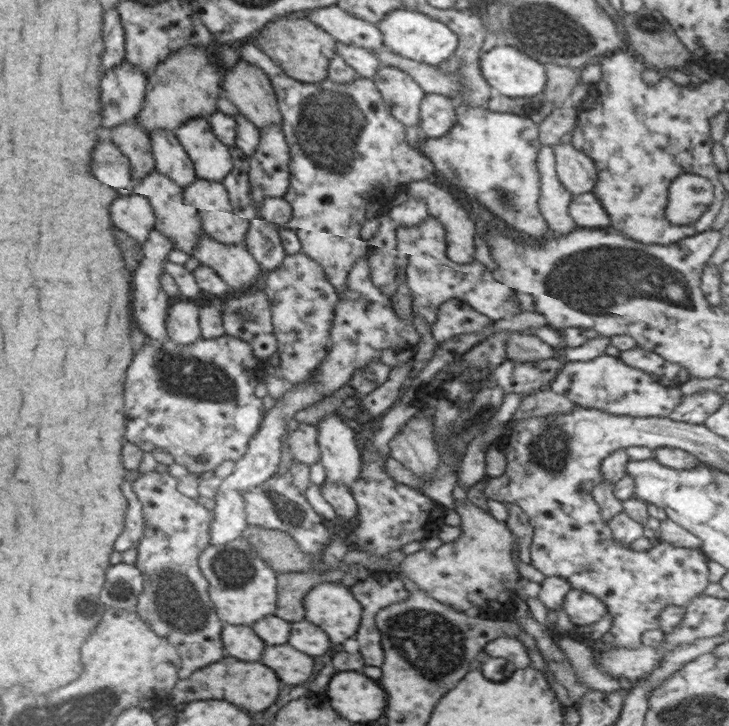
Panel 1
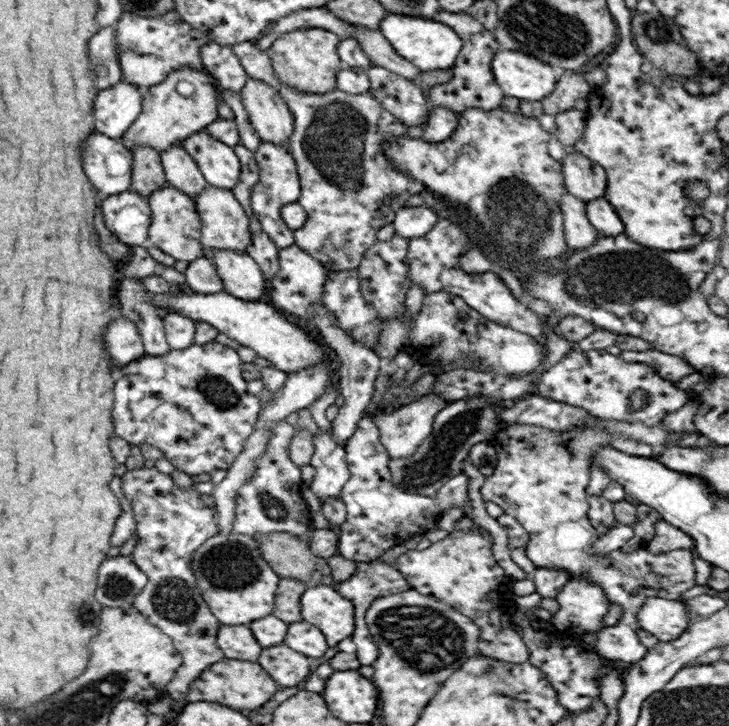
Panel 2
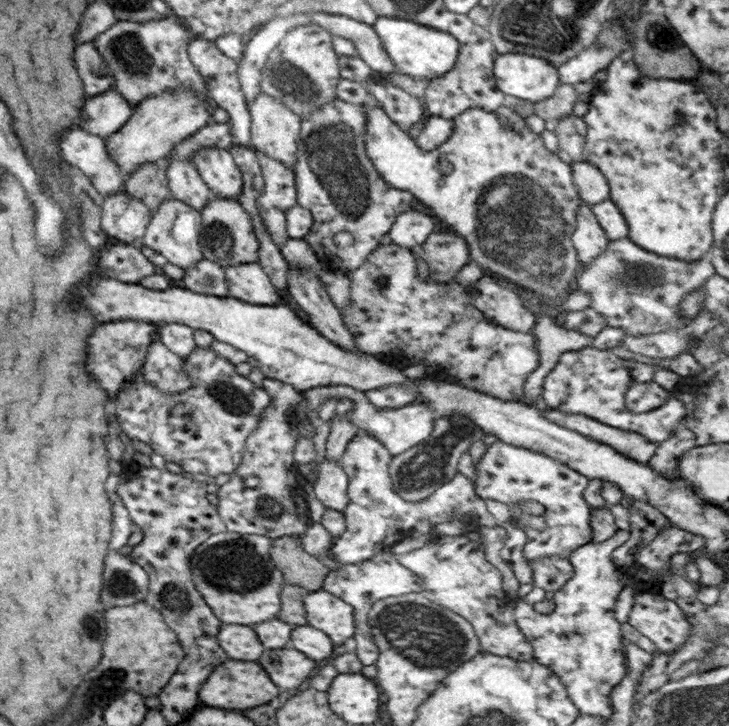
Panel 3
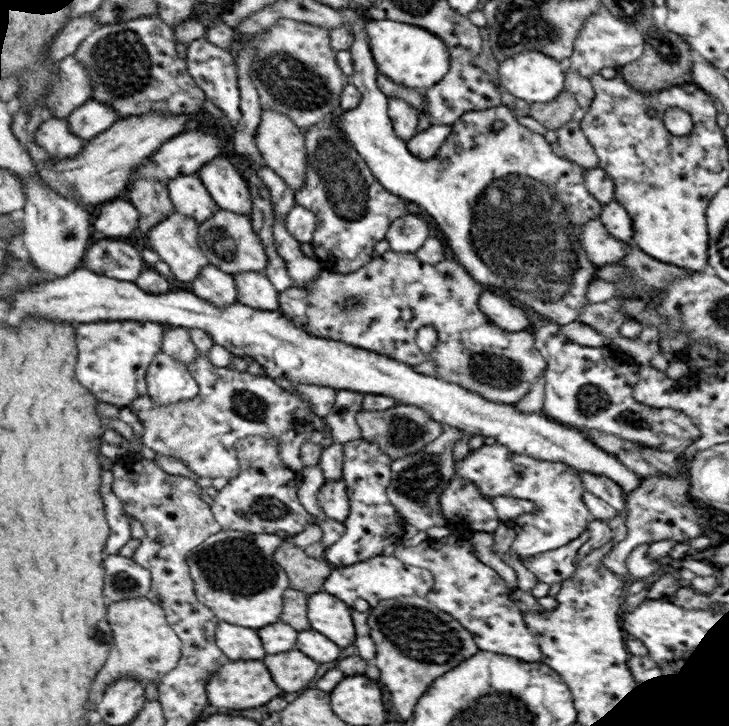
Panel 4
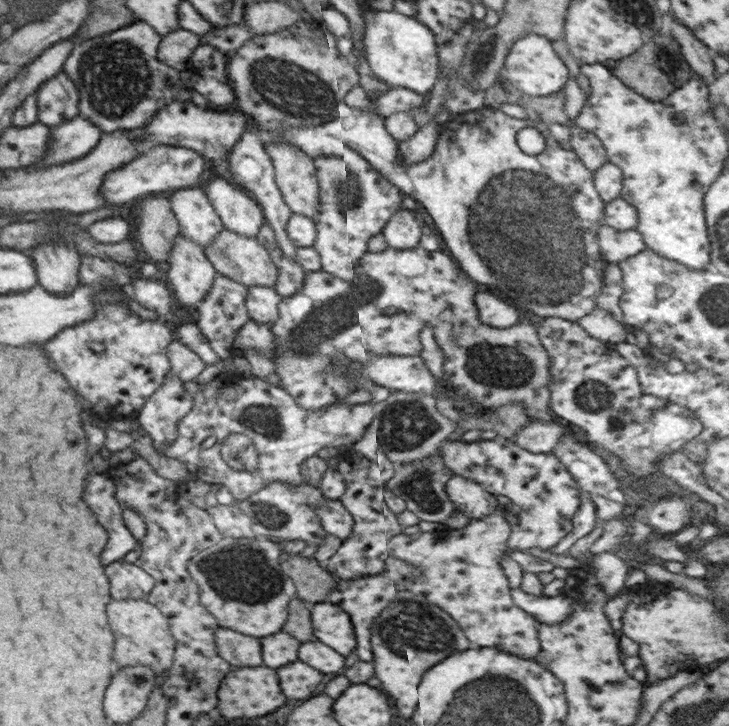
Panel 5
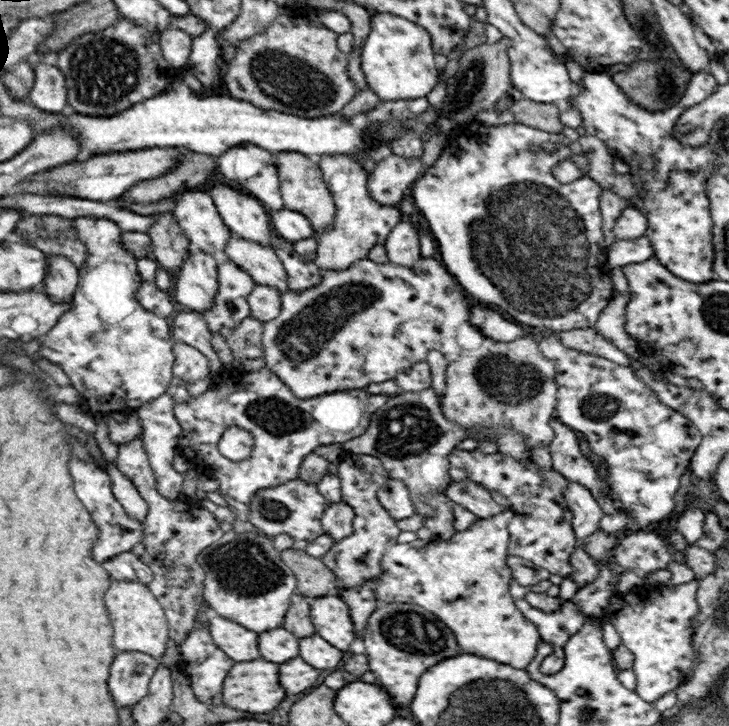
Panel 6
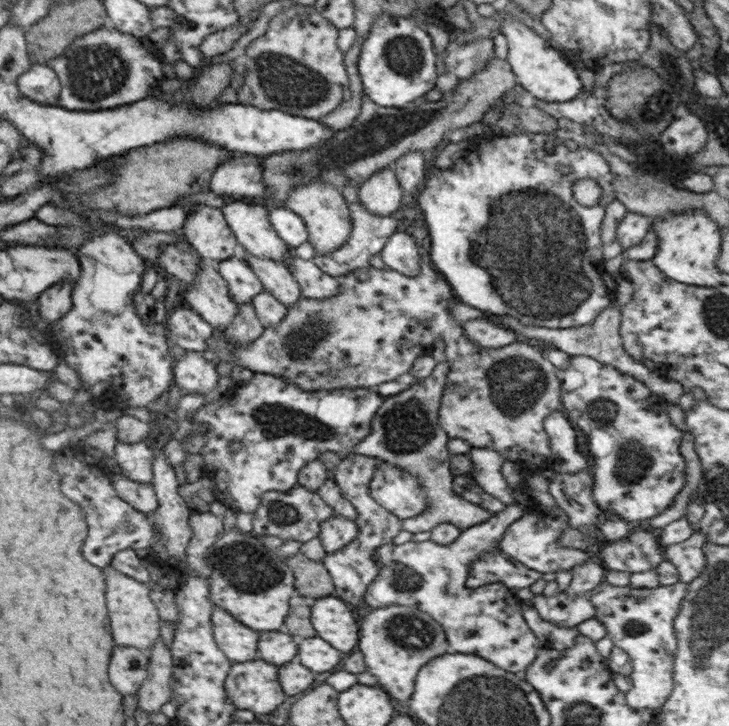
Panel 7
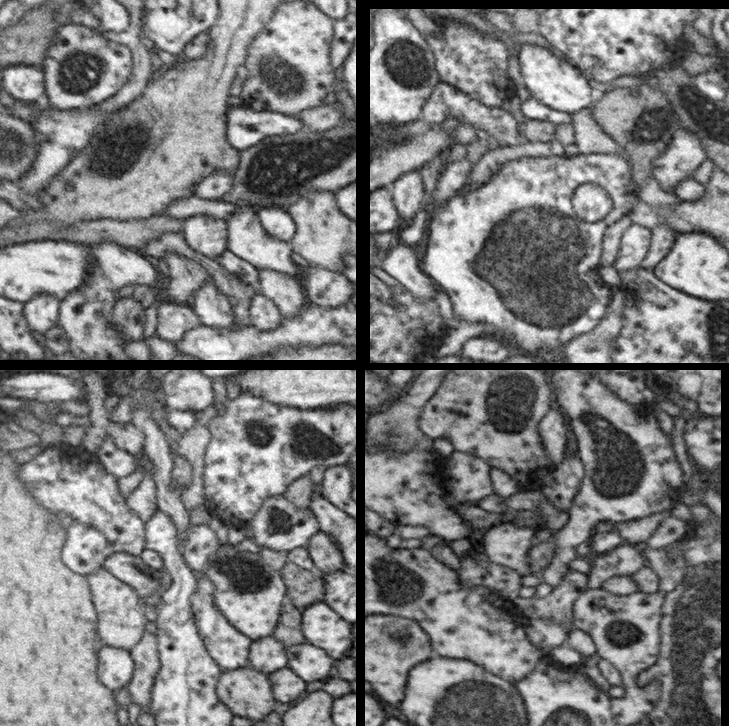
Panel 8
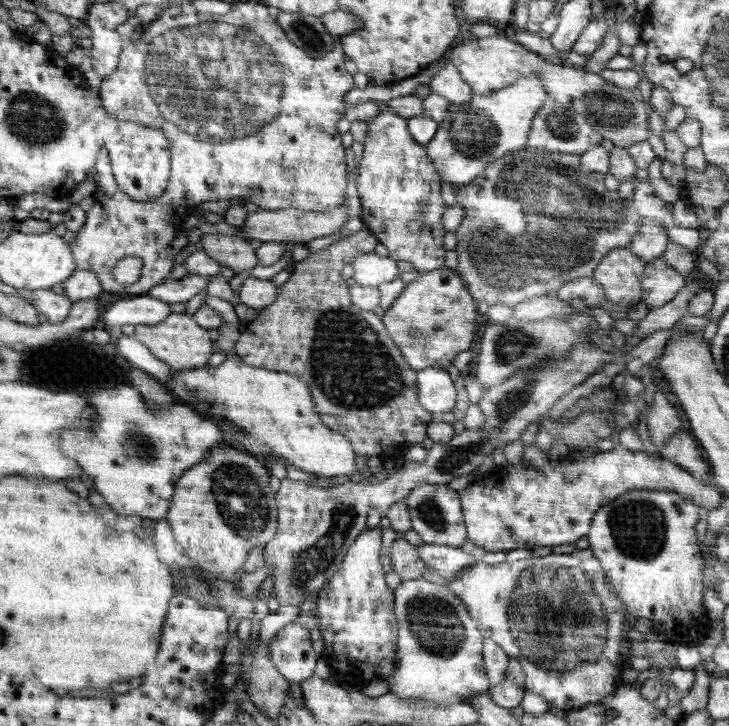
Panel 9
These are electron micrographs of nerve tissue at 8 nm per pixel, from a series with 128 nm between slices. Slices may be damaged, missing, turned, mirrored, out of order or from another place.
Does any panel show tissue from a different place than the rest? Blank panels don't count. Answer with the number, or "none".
9

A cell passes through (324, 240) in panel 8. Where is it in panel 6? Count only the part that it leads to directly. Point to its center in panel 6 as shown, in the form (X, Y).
(303, 190)

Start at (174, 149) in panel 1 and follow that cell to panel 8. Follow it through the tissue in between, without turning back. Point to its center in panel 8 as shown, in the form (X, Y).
(206, 235)

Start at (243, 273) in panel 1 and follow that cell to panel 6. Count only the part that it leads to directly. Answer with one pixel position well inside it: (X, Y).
(263, 302)

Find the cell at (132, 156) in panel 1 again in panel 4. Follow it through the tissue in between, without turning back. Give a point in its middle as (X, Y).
(151, 197)

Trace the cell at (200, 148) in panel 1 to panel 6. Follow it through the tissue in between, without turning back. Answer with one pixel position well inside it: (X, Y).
(244, 217)

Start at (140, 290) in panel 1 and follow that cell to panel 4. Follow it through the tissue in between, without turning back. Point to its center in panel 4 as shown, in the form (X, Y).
(167, 380)

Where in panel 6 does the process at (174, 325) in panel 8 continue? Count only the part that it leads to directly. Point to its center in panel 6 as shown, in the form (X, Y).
(187, 327)

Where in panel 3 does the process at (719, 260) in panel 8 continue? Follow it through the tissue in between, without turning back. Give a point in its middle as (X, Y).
(666, 165)

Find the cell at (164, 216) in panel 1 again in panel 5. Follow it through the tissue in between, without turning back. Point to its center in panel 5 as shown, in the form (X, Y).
(190, 276)

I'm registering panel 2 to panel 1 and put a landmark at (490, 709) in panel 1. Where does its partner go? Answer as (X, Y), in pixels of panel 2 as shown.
(483, 707)

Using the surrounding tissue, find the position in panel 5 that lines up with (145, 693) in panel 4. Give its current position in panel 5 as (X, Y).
(146, 700)

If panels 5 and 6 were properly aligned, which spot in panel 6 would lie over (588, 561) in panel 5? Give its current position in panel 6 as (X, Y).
(589, 568)

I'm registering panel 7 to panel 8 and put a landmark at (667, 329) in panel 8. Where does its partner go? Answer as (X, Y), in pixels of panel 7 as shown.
(662, 321)

